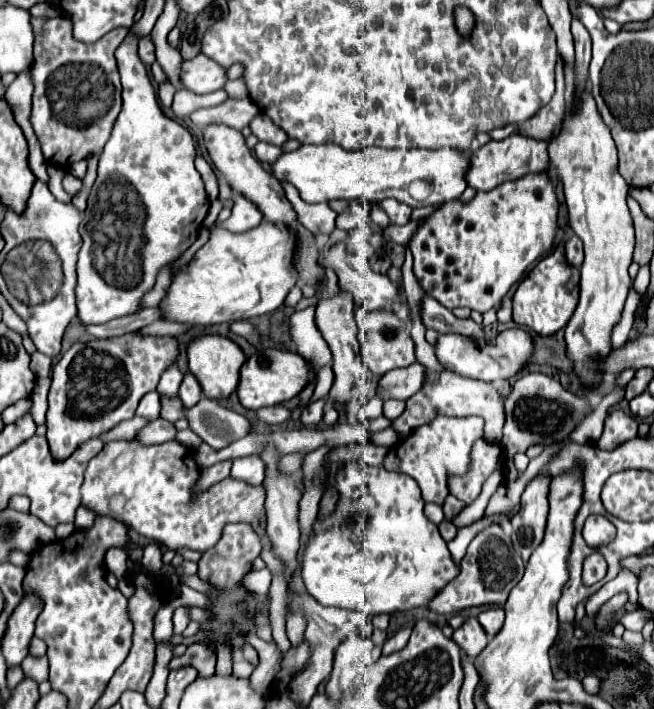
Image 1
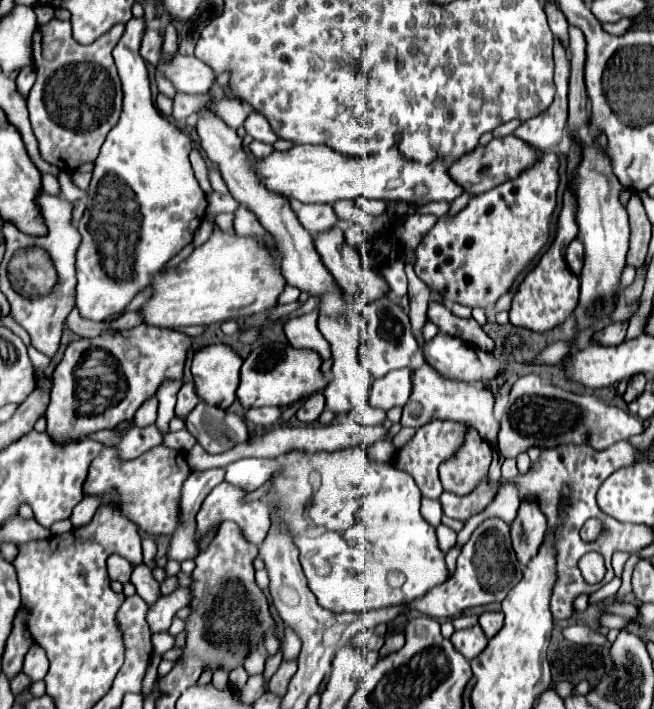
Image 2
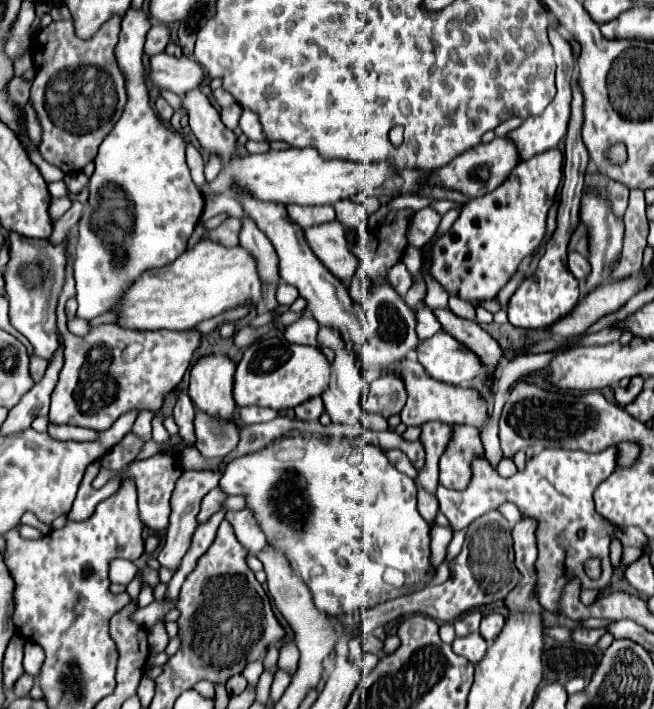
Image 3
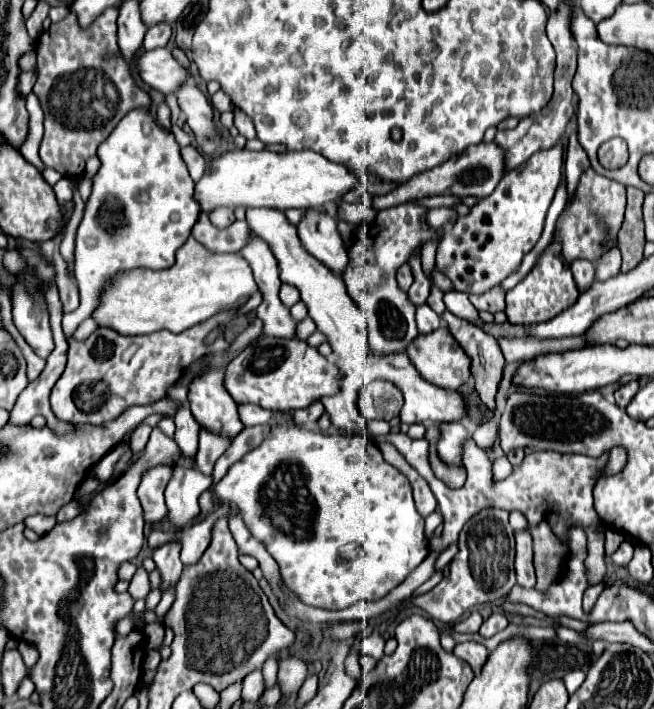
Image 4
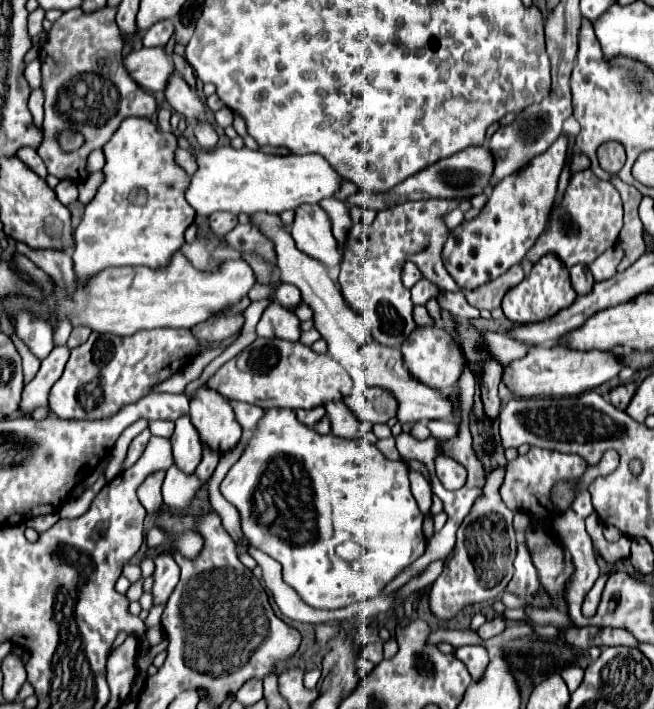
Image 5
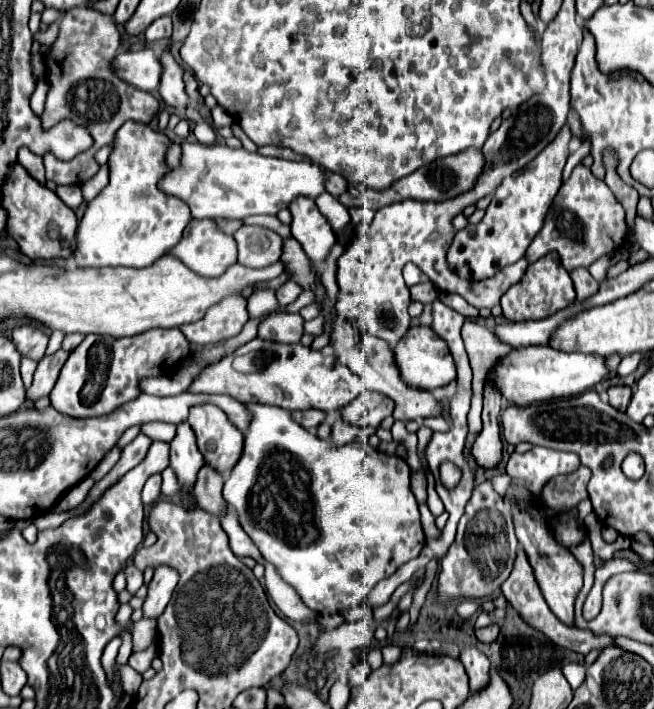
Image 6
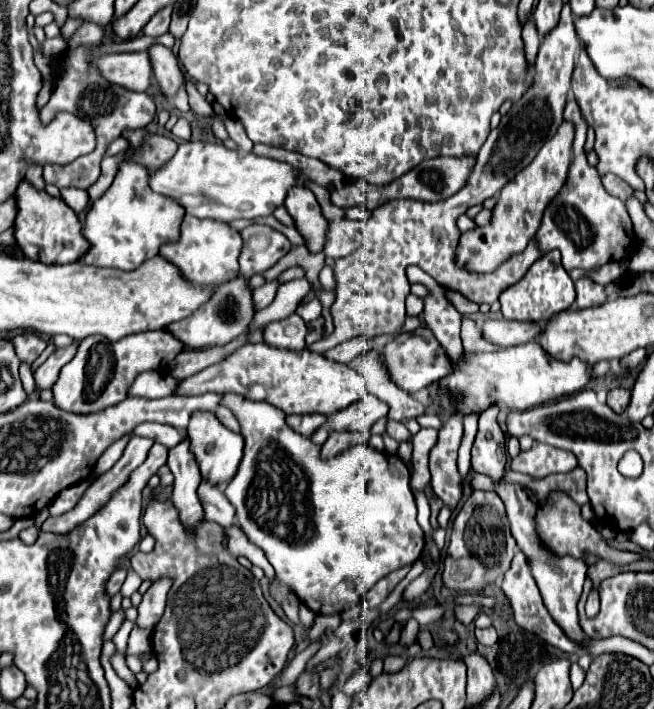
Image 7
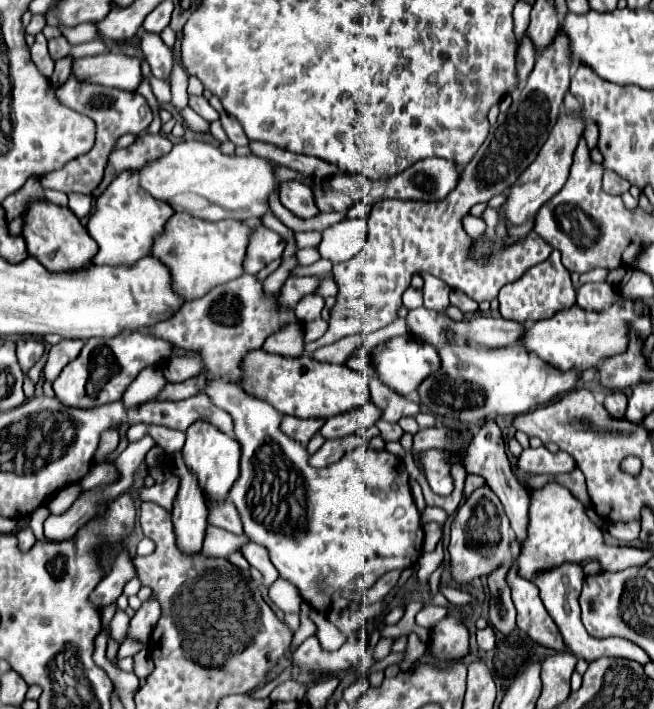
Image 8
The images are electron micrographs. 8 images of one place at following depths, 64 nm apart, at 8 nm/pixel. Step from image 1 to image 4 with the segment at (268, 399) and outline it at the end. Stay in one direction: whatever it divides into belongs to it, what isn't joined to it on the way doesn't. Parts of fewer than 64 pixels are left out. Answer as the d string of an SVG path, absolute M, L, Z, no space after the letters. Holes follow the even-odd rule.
M260 336L224 366L224 388L236 404L256 404L266 410L298 410L340 392L344 374L316 348L302 340Z

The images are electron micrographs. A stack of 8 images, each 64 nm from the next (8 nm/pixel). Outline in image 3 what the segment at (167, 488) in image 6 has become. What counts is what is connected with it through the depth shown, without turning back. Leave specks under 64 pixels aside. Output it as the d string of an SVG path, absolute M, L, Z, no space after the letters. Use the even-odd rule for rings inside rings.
M184 470L180 480L176 480L176 490L172 492L172 514L170 514L170 526L166 532L166 544L160 550L160 554L156 556L156 560L160 562L160 566L168 568L168 570L178 570L182 556L186 554L188 546L190 546L190 538L198 526L196 516L200 512L200 500L204 498L204 494L208 494L212 488L218 486L220 474L216 470Z

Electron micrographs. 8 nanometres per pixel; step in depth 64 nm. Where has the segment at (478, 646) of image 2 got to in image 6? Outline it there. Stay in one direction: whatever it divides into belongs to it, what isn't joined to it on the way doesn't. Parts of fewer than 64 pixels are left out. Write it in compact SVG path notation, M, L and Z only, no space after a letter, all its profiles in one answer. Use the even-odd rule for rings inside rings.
M464 646L460 652L460 662L464 664L470 678L470 692L484 690L490 682L490 660L474 646Z

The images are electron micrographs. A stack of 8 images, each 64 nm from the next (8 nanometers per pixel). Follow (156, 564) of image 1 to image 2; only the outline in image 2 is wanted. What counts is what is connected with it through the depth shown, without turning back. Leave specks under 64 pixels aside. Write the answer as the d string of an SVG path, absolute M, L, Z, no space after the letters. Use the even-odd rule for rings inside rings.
M144 538L142 540L142 548L144 548L144 564L148 568L154 568L154 556L156 556L156 542L154 542L154 538Z

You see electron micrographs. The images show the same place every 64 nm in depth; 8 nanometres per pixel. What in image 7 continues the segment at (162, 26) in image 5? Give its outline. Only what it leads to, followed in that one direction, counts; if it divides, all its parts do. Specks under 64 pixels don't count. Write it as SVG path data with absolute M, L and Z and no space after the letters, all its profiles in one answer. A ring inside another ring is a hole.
M164 6L164 10L158 10L158 12L148 20L148 24L144 26L142 32L144 32L146 36L152 36L152 38L158 38L158 36L162 36L164 32L168 32L170 12L172 12L172 6Z

